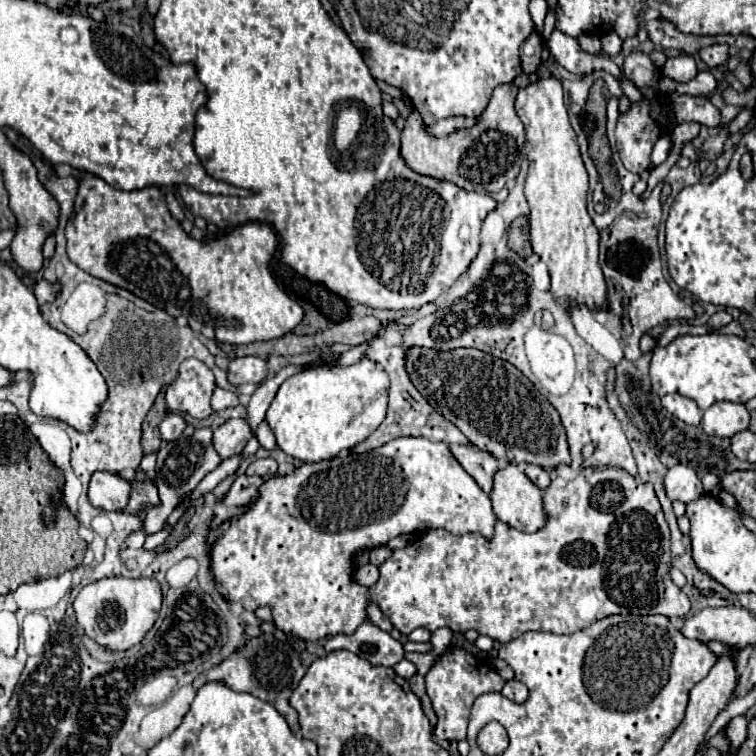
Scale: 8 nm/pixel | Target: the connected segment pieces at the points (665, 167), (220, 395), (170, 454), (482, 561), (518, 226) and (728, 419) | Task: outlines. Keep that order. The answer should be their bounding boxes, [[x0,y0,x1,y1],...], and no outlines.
[[657,121,699,177],[211,387,239,409],[145,427,221,535],[371,465,689,643],[509,217,533,259],[701,401,749,437]]

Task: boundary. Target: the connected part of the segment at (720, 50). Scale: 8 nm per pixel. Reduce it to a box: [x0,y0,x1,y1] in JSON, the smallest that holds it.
[699,45,729,69]

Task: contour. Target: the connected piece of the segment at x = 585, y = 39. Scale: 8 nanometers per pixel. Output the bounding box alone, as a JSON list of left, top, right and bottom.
[577,35,601,55]

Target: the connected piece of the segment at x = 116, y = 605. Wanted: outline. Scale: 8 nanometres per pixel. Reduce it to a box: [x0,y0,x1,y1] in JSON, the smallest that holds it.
[73,577,161,653]

